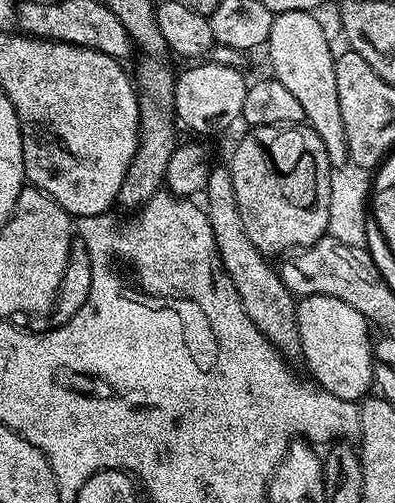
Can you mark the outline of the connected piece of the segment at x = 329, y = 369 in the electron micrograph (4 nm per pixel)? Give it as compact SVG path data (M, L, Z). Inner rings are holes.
M307 295L297 304L297 323L302 345L300 358L309 366L310 373L314 375L312 378L316 380L321 390L335 397L354 401L364 400L370 394L375 380L373 377L374 340L369 339L371 324L368 319L363 317L363 313L359 313L359 309L351 309L351 305L347 305L347 301L339 301L335 297Z

